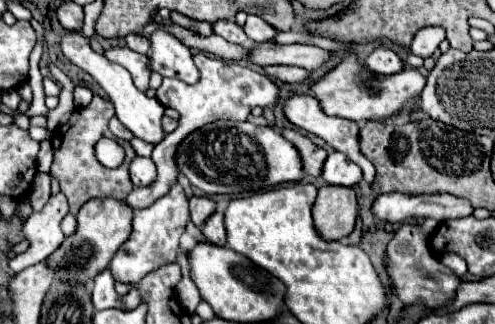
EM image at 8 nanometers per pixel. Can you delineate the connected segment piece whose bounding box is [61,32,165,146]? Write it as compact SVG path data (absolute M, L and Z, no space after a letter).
M67 32L61 38L61 50L63 50L63 54L67 56L69 62L73 62L75 66L79 66L81 70L85 70L87 74L91 74L97 80L97 84L111 98L111 102L117 110L117 118L121 120L123 126L127 126L133 132L133 136L137 136L137 138L141 138L141 140L145 140L153 146L157 142L161 142L161 138L165 138L165 132L161 128L161 116L163 116L165 108L161 106L161 102L157 98L147 98L141 90L137 90L131 76L129 76L129 72L123 66L119 66L115 62L109 62L103 54L97 54L91 48L89 40L81 32Z

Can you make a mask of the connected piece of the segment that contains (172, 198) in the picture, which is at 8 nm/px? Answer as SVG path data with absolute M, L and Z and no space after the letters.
M175 182L175 186L169 188L169 192L161 196L157 202L153 202L153 206L147 206L145 210L135 210L131 238L119 248L119 252L111 260L113 278L123 284L137 284L145 274L164 264L176 262L179 238L185 232L187 222L189 222L187 196L183 188Z

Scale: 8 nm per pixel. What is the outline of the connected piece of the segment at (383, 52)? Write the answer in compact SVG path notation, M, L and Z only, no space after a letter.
M385 46L375 48L375 50L367 56L365 66L367 66L371 72L387 74L387 76L403 70L403 62L401 62L401 58L399 58L393 50L389 50L389 48L385 48Z

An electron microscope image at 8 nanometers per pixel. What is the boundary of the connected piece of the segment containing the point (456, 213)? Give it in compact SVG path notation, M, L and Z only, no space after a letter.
M399 192L381 194L373 204L373 214L385 222L403 222L415 218L435 218L439 222L451 218L465 218L473 214L473 206L465 198L451 194L435 196L407 196Z

